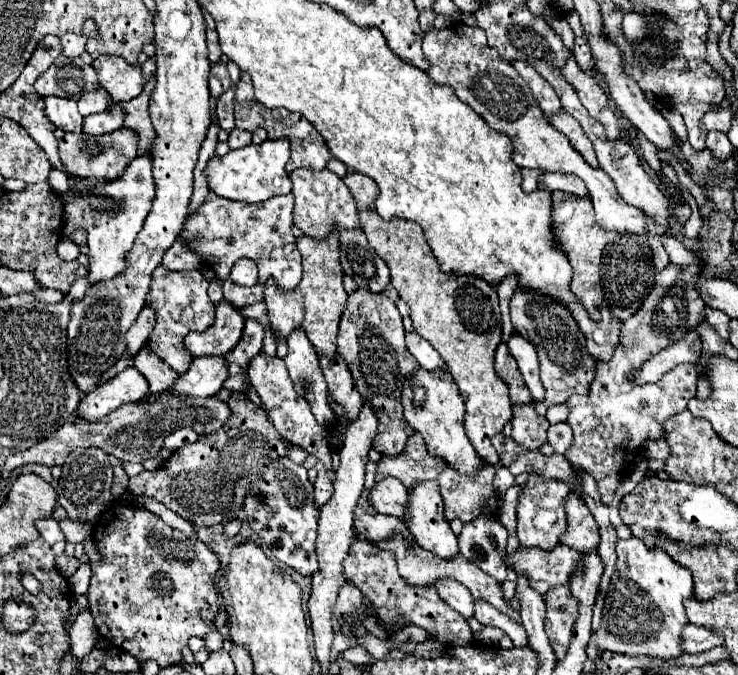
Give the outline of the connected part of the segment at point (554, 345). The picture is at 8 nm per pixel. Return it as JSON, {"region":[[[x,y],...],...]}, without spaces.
{"region":[[[516,288],[510,310],[514,330],[534,344],[540,358],[540,380],[546,388],[546,398],[544,402],[534,402],[536,412],[544,414],[552,404],[564,404],[572,394],[588,394],[588,386],[594,378],[594,356],[584,348],[584,334],[566,304],[540,292]]]}

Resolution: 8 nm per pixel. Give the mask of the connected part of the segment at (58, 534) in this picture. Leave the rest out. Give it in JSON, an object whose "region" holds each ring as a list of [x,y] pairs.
{"region":[[[46,518],[46,520],[40,520],[38,526],[40,526],[38,530],[42,532],[42,538],[44,538],[48,544],[56,544],[56,542],[62,542],[62,540],[64,540],[64,534],[62,534],[62,530],[60,530],[60,526],[58,526],[56,520]]]}

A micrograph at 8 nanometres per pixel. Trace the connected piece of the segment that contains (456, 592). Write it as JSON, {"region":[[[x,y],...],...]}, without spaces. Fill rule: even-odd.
{"region":[[[438,580],[436,590],[440,598],[450,604],[456,612],[460,612],[464,618],[474,616],[474,596],[468,592],[468,588],[460,586],[456,580]]]}

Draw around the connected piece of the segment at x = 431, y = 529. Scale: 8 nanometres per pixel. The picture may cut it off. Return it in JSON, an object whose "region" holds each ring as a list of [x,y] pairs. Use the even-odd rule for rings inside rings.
{"region":[[[422,482],[416,484],[410,490],[410,500],[408,500],[408,512],[404,516],[404,522],[408,526],[408,530],[412,532],[412,536],[416,538],[416,542],[430,550],[432,554],[448,560],[454,558],[458,554],[458,540],[454,536],[454,532],[450,530],[450,522],[444,518],[444,506],[442,506],[442,496],[438,492],[438,484],[436,482]]]}

